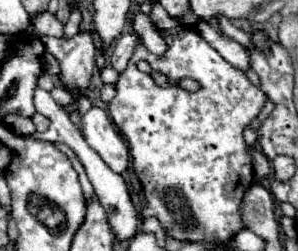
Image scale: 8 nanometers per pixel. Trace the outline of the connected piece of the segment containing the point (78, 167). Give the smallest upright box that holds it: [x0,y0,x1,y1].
[54,143,94,200]

